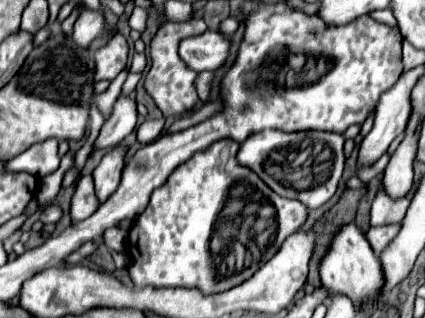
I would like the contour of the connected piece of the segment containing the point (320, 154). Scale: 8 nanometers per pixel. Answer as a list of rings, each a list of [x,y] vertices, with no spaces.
[[[264,129],[250,135],[238,153],[238,161],[250,167],[274,193],[298,199],[306,207],[316,209],[324,205],[334,193],[344,169],[344,137],[338,133],[322,131],[294,131],[286,133],[280,129]]]

